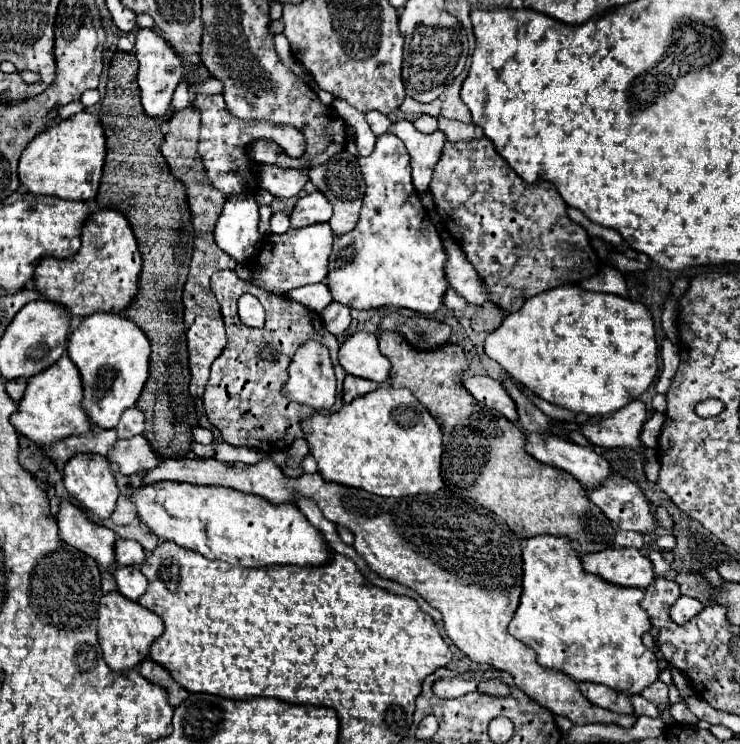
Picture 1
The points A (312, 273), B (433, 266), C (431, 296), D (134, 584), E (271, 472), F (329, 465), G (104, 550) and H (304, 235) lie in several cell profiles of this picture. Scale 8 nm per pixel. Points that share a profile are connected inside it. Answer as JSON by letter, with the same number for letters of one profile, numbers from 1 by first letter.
{"A":1,"B":2,"C":2,"D":3,"E":4,"F":5,"G":6,"H":1}

